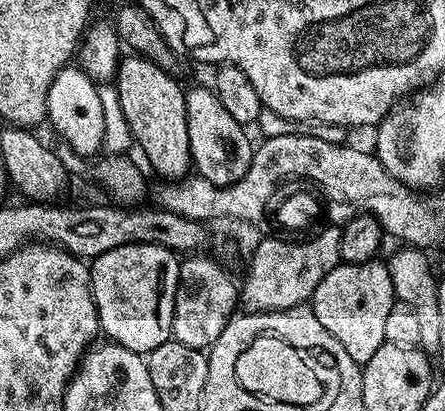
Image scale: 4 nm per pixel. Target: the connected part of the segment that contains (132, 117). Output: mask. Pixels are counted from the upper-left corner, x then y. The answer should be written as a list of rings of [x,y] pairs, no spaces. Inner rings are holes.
[[[130,53],[126,56],[119,62],[116,86],[120,109],[130,126],[133,142],[142,150],[151,169],[162,175],[158,177],[166,181],[177,181],[192,167],[188,145],[186,91],[173,79],[174,75],[169,70],[154,64],[141,54]]]

